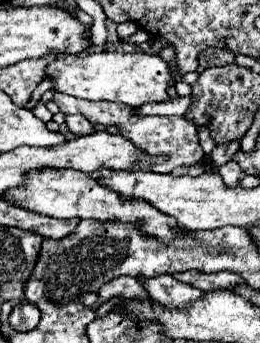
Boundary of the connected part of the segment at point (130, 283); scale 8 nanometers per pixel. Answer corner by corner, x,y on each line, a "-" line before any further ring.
118,276
110,282
106,282
100,290
98,290
99,301
91,306
96,311
103,303
108,302
114,296
134,296
134,298
144,298
144,286
140,286
138,278
132,276

